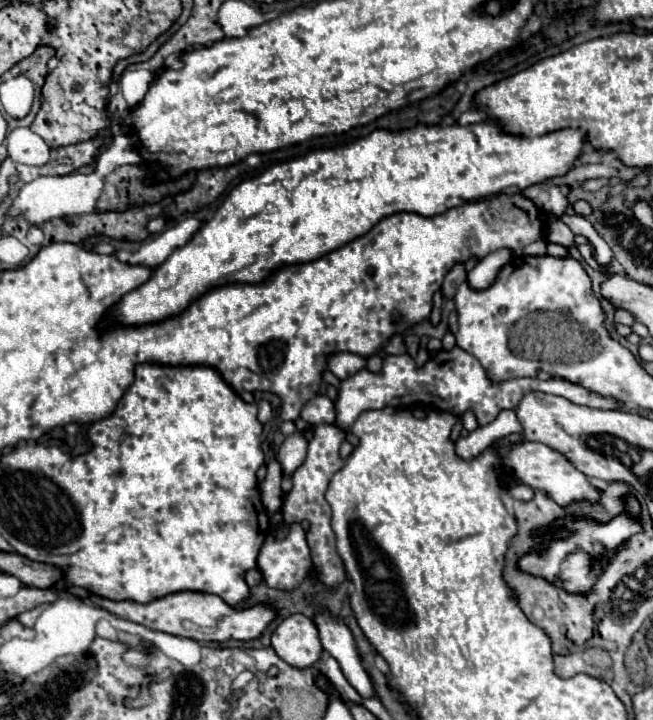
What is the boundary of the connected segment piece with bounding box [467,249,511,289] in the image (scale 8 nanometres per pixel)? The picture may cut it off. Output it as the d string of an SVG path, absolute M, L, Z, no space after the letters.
M507 249L505 251L495 251L495 253L483 257L475 265L475 269L467 275L469 287L471 289L487 289L495 281L497 273L499 273L499 267L503 267L503 263L507 263L509 257L511 257L511 253Z

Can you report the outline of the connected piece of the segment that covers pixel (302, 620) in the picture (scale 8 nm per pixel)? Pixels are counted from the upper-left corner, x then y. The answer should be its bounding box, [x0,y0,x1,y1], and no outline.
[271,615,323,669]

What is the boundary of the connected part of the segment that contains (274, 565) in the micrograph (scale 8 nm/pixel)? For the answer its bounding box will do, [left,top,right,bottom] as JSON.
[257,523,311,589]

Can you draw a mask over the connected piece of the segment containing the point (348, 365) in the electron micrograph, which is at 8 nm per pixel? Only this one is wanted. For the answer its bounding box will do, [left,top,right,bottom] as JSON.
[327,353,365,381]

